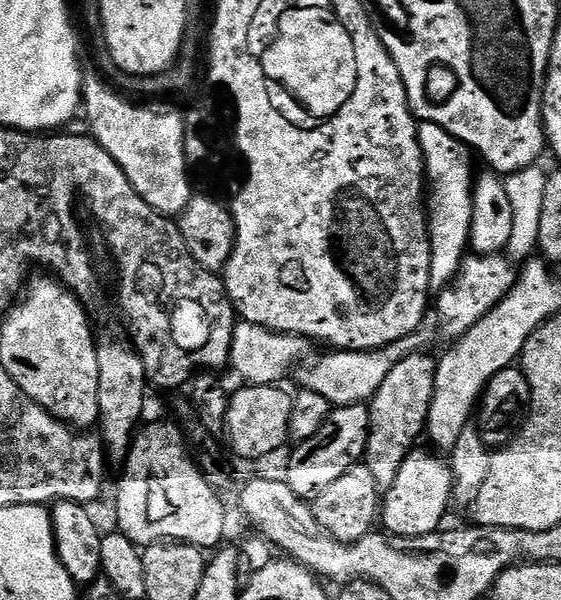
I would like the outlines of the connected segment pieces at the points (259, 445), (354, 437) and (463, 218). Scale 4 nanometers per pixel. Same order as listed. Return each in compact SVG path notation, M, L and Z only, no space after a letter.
M254 384L251 386L240 386L240 388L231 393L228 401L227 416L227 435L226 440L232 443L232 448L244 460L260 460L263 456L268 456L271 452L276 452L284 444L288 432L292 428L291 418L293 416L293 397L288 397L283 392L283 387L273 386L270 384Z
M346 404L337 407L330 419L312 437L303 437L300 445L288 460L286 483L297 498L314 498L342 478L353 464L361 463L368 451L368 431L370 430L370 411L364 404Z
M427 122L419 125L420 145L426 176L430 181L430 235L432 238L432 288L448 287L466 259L472 239L474 177L472 156L467 144L454 138L442 126Z

